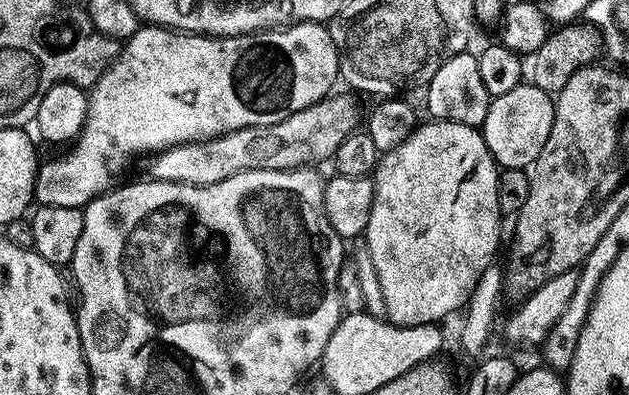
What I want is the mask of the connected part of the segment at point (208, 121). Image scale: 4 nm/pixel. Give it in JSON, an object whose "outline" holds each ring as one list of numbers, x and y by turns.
{"outline":[[295,22,289,26,279,26,273,30,261,32,246,32,243,36,203,36,192,32,179,32,173,28,161,26,142,26,136,34,125,41,124,47,119,53,118,59,105,72,94,87,89,89,89,104,87,106,86,124,81,130,76,143,71,147,70,153,60,160,50,160,39,163,36,182,34,183,33,203,38,206,72,206,73,208,85,208,89,200,99,196,101,192,109,192,112,187,110,181,110,160,117,156,130,156,133,152,142,150,161,151,175,143,186,143,189,140,208,138,212,135,222,135,232,130,240,130,248,126,268,126,278,124,284,118,312,106,317,100,325,100,331,95,334,79,339,79,338,71,338,47,332,38,329,27,322,22]]}

